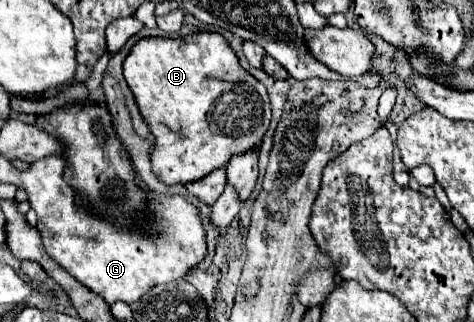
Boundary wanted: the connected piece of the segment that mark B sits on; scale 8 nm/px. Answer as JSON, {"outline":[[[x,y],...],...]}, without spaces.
{"outline":[[[196,32],[184,38],[142,38],[124,60],[124,78],[156,138],[150,156],[152,170],[168,186],[196,182],[212,170],[226,166],[232,154],[259,145],[268,130],[270,100],[264,84],[240,66],[226,38],[216,32]]]}

